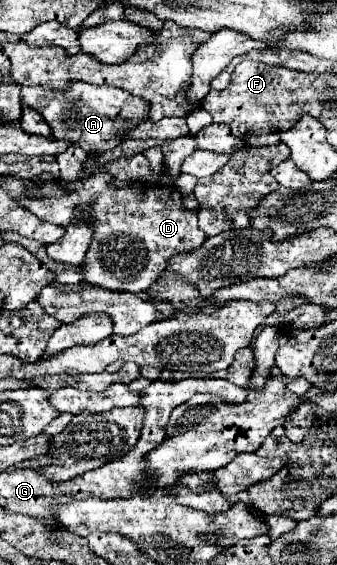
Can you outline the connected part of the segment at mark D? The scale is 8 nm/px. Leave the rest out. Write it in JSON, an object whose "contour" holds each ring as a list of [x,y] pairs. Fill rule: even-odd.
{"contour":[[[98,172],[74,182],[42,182],[34,184],[34,192],[28,188],[16,196],[38,218],[58,224],[62,228],[88,224],[94,228],[94,242],[88,248],[82,264],[82,276],[90,284],[102,288],[144,294],[166,268],[172,254],[190,252],[202,246],[206,234],[198,228],[196,212],[184,208],[182,194],[176,186],[130,182],[118,186],[106,172]]]}

